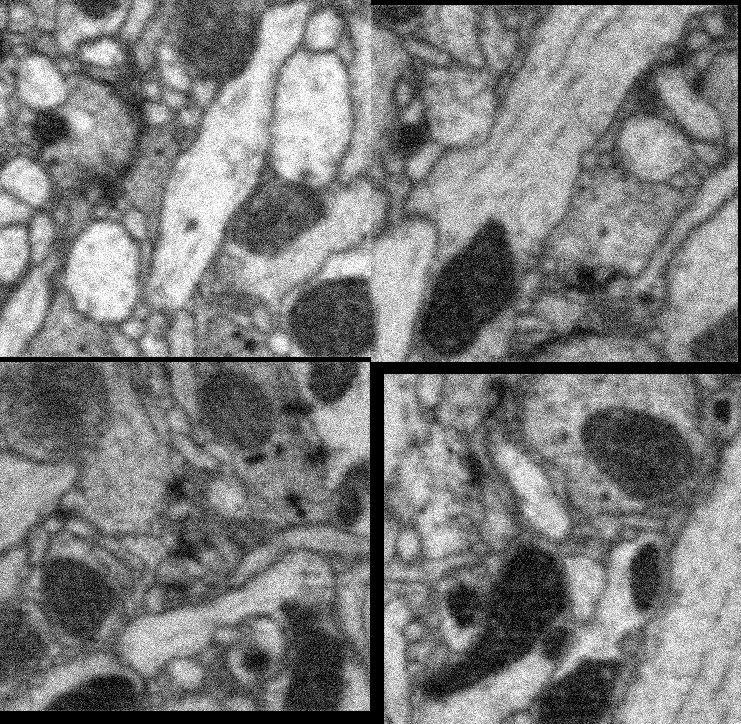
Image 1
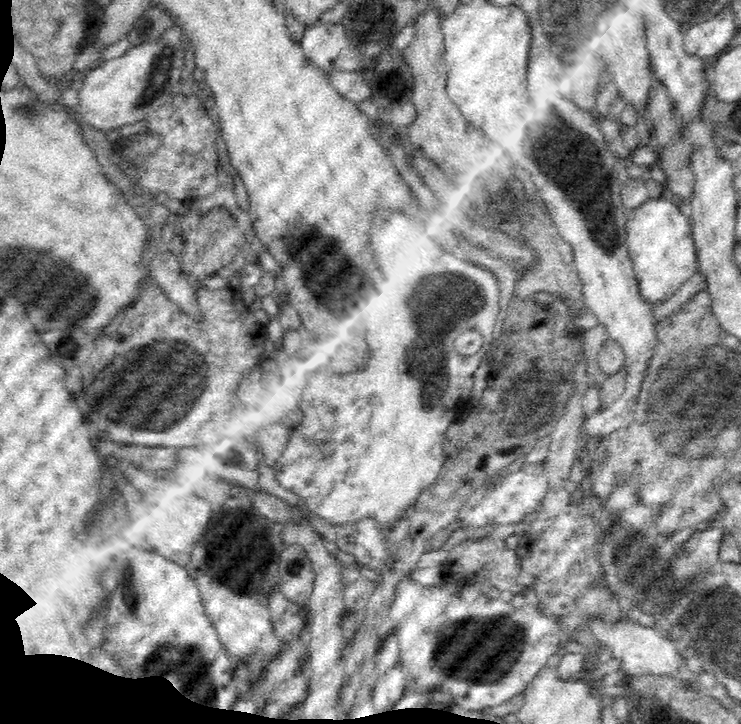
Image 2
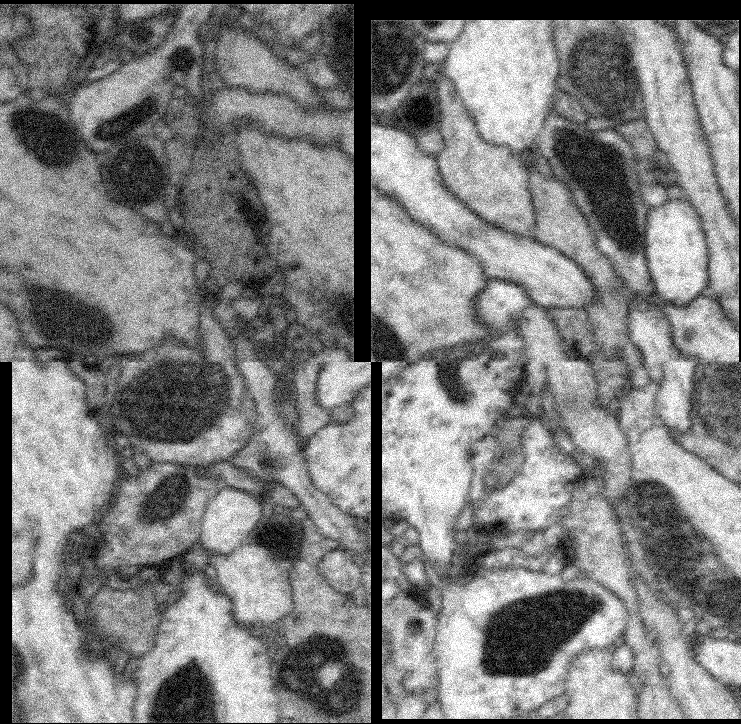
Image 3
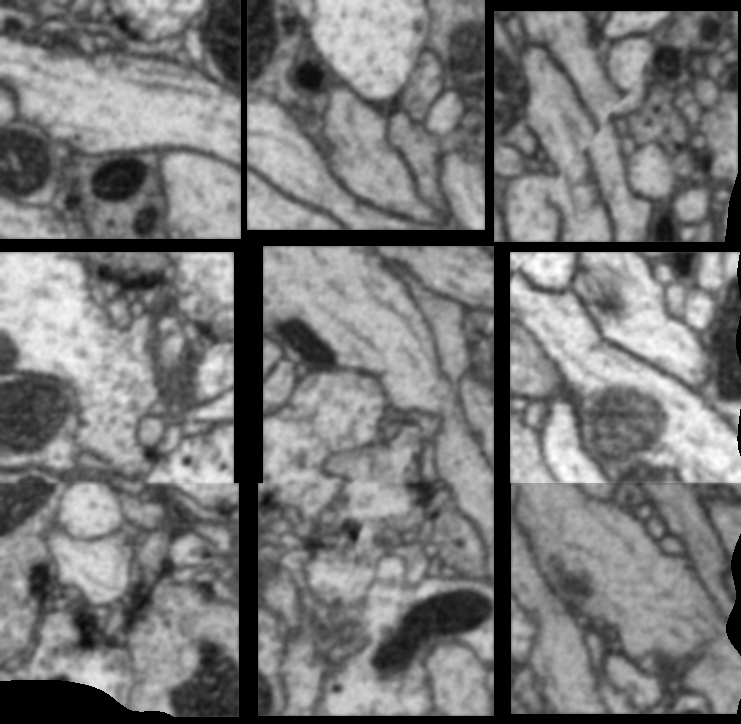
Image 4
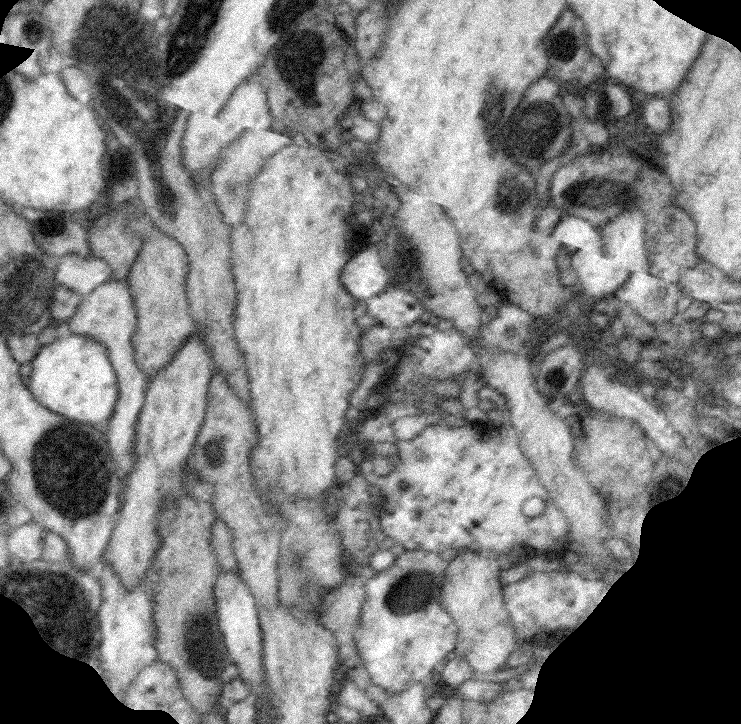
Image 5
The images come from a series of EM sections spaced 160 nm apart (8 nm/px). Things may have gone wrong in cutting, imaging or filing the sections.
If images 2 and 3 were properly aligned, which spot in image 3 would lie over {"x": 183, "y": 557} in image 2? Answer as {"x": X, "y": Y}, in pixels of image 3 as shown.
{"x": 228, "y": 556}

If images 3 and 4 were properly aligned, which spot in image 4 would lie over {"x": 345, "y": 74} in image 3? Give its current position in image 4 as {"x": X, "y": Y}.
{"x": 228, "y": 66}

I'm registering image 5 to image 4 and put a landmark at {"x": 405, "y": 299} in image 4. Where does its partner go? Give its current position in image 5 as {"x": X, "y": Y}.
{"x": 243, "y": 341}

